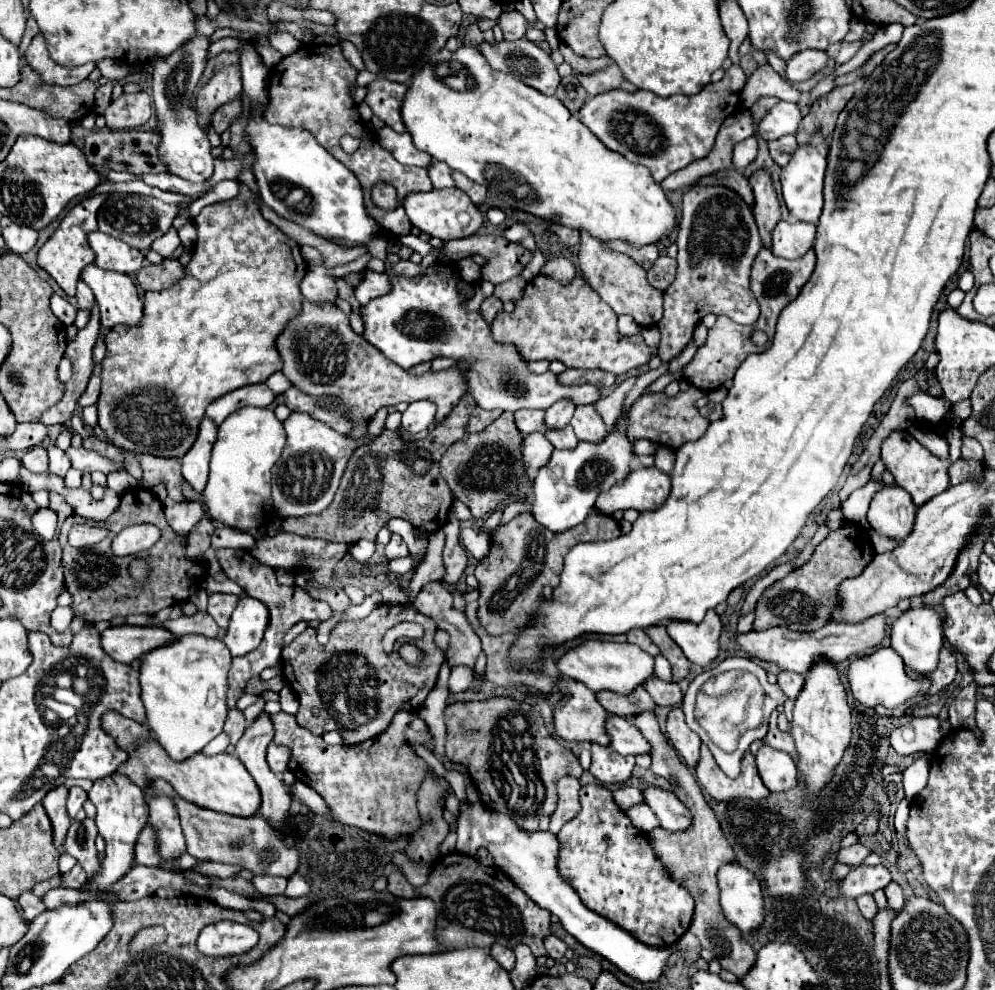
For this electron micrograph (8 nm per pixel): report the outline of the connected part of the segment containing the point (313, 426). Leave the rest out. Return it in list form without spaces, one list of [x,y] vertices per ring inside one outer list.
[[[293,412],[283,424],[287,432],[287,446],[275,464],[271,480],[275,510],[283,518],[319,514],[331,504],[353,450],[361,444],[371,442],[371,438],[367,436],[363,442],[351,442],[347,436],[337,434],[327,424],[311,418],[305,412]]]

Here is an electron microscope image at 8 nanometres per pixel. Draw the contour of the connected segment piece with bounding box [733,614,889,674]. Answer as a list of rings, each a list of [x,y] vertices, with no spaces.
[[[877,614],[877,616],[871,616],[871,618],[857,622],[857,624],[827,622],[823,628],[819,628],[815,632],[793,632],[793,630],[787,630],[781,626],[775,626],[775,628],[769,628],[763,632],[751,630],[747,634],[737,634],[733,638],[733,642],[749,656],[755,656],[765,662],[773,662],[783,670],[805,674],[815,656],[825,656],[831,662],[843,662],[853,656],[863,656],[863,654],[877,650],[887,634],[887,628],[889,628],[887,614]]]

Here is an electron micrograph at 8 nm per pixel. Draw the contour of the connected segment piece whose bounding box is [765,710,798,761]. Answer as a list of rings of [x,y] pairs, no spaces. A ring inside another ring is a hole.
[[[775,710],[771,714],[771,720],[769,720],[769,732],[765,736],[765,744],[773,746],[773,748],[778,750],[785,750],[790,754],[795,761],[797,761],[798,755],[795,749],[794,740],[790,733],[781,732],[779,726],[777,726],[777,716],[779,716],[779,710]]]

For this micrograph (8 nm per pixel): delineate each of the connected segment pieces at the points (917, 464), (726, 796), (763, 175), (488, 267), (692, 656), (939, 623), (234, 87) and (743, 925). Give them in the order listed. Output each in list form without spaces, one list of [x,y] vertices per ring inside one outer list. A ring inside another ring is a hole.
[[[951,427],[947,434],[946,438],[950,443],[950,455],[947,460],[939,460],[937,456],[933,456],[925,446],[921,446],[907,430],[893,430],[885,442],[881,444],[881,460],[885,464],[885,468],[895,476],[895,484],[905,488],[913,502],[917,506],[925,504],[927,500],[931,500],[935,494],[943,492],[949,488],[949,474],[947,474],[947,468],[959,456],[961,456],[961,446],[962,446],[962,434],[958,427]]]
[[[703,744],[699,762],[695,766],[697,782],[711,794],[713,800],[733,800],[733,798],[751,798],[761,800],[769,794],[769,790],[763,786],[757,768],[755,768],[755,756],[747,752],[741,760],[741,774],[737,778],[729,778],[713,760],[709,748]]]
[[[757,170],[749,178],[749,182],[753,186],[753,196],[755,196],[753,214],[755,214],[755,220],[757,220],[757,226],[759,226],[759,234],[763,238],[765,248],[769,248],[769,244],[771,244],[771,230],[781,220],[781,206],[779,206],[777,194],[775,194],[771,172]]]
[[[473,234],[445,244],[445,256],[455,262],[469,254],[479,254],[487,260],[481,266],[481,274],[483,280],[489,280],[491,284],[501,284],[509,278],[521,276],[525,266],[533,260],[533,252],[521,242],[509,242],[503,236],[495,238],[493,234]]]
[[[709,610],[705,614],[705,620],[699,624],[669,620],[667,632],[685,652],[685,656],[689,656],[689,660],[699,666],[707,666],[719,654],[721,620],[715,610]]]
[[[915,604],[911,610],[903,612],[891,626],[891,648],[903,658],[905,666],[917,674],[931,674],[937,670],[939,652],[943,648],[943,620],[941,616],[923,604]]]
[[[225,66],[199,90],[197,96],[199,124],[207,130],[207,122],[211,120],[211,114],[239,94],[241,94],[239,66]]]
[[[727,862],[717,872],[725,918],[743,934],[763,922],[763,894],[755,874],[737,862]]]

